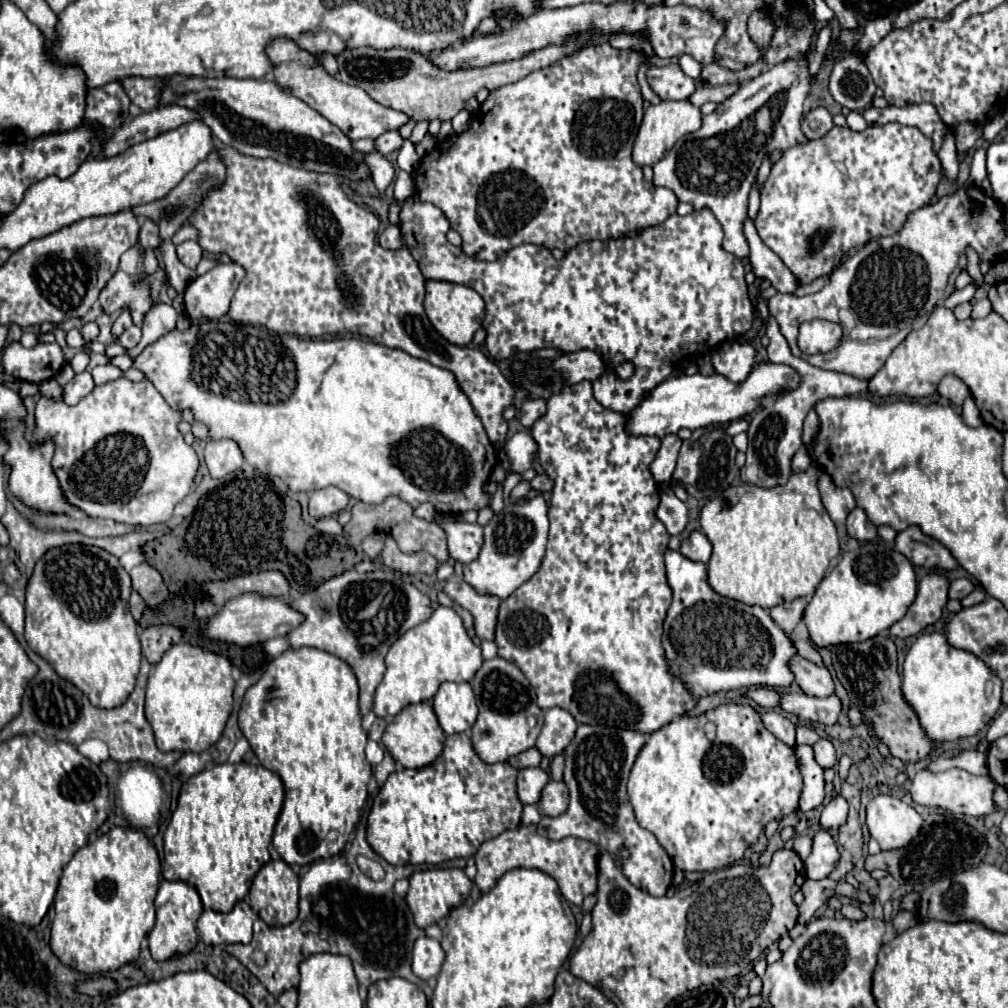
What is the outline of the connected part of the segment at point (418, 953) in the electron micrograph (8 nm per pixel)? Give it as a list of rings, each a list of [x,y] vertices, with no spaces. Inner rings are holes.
[[[422,936],[416,940],[412,970],[418,978],[422,978],[422,980],[436,978],[442,962],[444,962],[444,950],[438,940],[428,938],[428,936]]]

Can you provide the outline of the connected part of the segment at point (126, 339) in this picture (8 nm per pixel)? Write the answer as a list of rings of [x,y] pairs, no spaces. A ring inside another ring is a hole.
[[[130,326],[116,342],[130,350],[130,348],[134,348],[134,346],[140,342],[140,336],[142,336],[142,334],[140,334],[140,328],[138,328],[138,326]]]

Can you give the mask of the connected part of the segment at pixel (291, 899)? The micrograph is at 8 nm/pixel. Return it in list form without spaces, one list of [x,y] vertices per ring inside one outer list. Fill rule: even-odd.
[[[284,860],[264,864],[248,896],[252,910],[268,926],[286,926],[298,916],[298,876]]]

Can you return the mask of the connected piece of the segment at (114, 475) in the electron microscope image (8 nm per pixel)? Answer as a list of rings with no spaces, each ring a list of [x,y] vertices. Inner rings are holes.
[[[120,378],[116,382],[96,386],[74,406],[40,398],[36,404],[34,438],[36,442],[48,438],[56,442],[52,466],[70,504],[90,516],[112,518],[130,526],[150,526],[166,522],[172,516],[174,506],[190,492],[198,472],[198,456],[194,448],[184,442],[184,436],[178,430],[180,420],[182,414],[162,398],[152,382],[130,382],[128,378]]]

